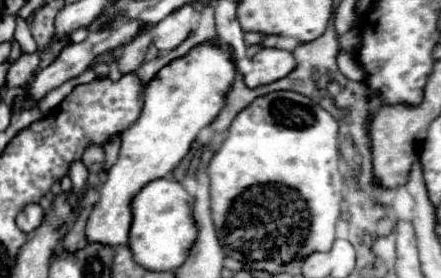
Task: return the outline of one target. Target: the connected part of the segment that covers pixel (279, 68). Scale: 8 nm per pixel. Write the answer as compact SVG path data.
M263 48L253 58L251 72L245 74L245 86L257 88L285 78L295 68L295 58L287 50Z

